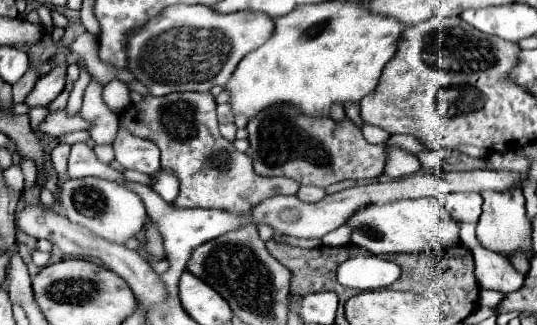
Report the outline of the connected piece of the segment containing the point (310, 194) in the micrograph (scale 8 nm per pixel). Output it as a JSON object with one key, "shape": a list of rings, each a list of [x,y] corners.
{"shape":[[[301,187],[297,191],[297,197],[301,201],[321,201],[325,197],[325,189],[321,189],[321,187]]]}

